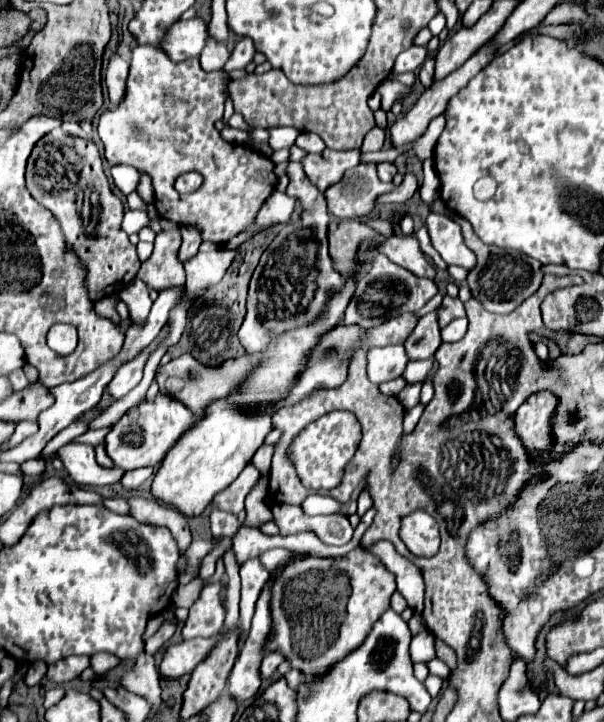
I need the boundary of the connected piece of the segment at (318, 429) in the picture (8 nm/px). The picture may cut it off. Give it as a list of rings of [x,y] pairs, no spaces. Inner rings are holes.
[[[328,412],[316,422],[308,424],[290,446],[290,458],[302,484],[312,492],[336,488],[344,478],[344,470],[354,456],[361,437],[360,422],[352,412]]]

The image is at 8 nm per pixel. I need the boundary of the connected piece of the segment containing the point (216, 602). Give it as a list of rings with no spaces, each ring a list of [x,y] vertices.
[[[206,584],[198,602],[190,608],[190,616],[182,628],[182,638],[208,638],[216,636],[224,626],[224,606],[220,602],[220,584]]]

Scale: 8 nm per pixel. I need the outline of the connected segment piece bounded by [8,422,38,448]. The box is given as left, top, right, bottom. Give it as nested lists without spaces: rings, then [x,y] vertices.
[[[18,422],[18,424],[16,424],[16,430],[14,430],[14,434],[12,434],[12,438],[8,440],[8,448],[20,444],[24,438],[28,438],[28,436],[32,436],[32,434],[36,434],[36,432],[38,432],[38,424]]]

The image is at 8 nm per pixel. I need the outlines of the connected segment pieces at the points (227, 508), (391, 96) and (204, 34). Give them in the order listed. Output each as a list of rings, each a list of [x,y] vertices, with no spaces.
[[[252,464],[246,466],[240,472],[240,476],[228,488],[224,488],[220,494],[216,494],[216,498],[212,500],[212,506],[214,508],[220,508],[224,512],[240,514],[244,510],[244,498],[246,498],[248,490],[256,484],[258,478],[260,478],[258,470]]]
[[[384,80],[384,82],[380,84],[380,88],[378,88],[378,92],[382,94],[382,108],[384,108],[384,110],[390,110],[392,104],[394,104],[394,100],[396,100],[400,94],[408,94],[408,90],[410,90],[410,88],[402,86],[402,84],[394,82],[394,80]]]
[[[204,18],[180,20],[168,32],[168,38],[164,40],[162,50],[168,50],[168,56],[174,62],[180,62],[186,58],[200,58],[206,46],[206,38],[212,38],[212,36],[210,36],[210,26]]]

